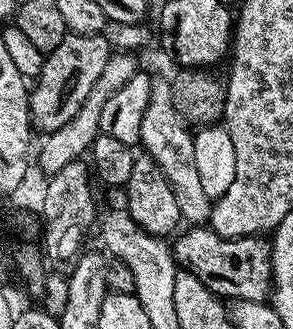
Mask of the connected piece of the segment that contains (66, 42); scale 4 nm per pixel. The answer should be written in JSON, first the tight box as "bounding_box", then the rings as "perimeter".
{"bounding_box":[30,34,112,135],"perimeter":[[[67,34],[57,48],[44,56],[42,70],[30,92],[32,128],[36,132],[43,131],[42,134],[48,135],[71,122],[79,113],[85,99],[89,97],[112,54],[112,42],[108,36],[105,38],[104,34]]]}

